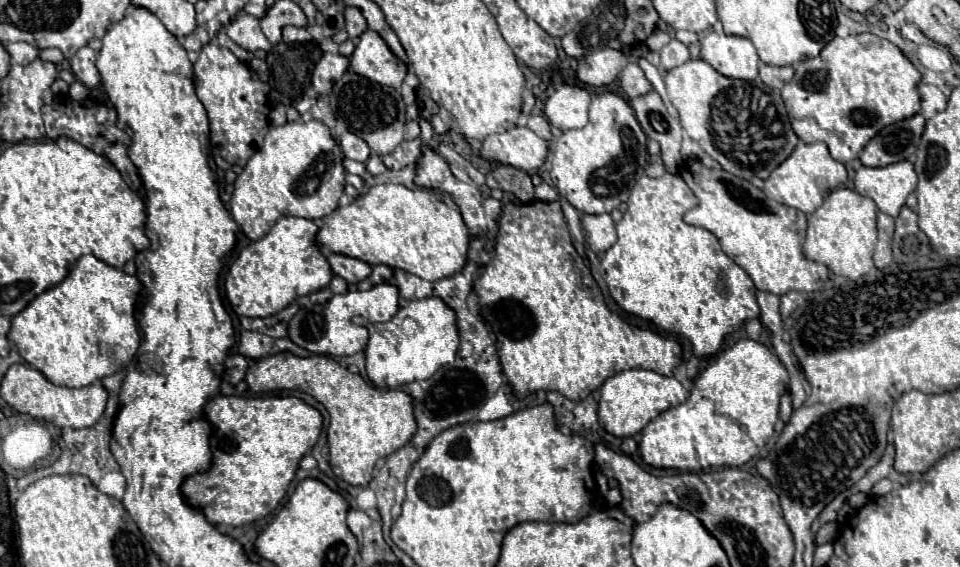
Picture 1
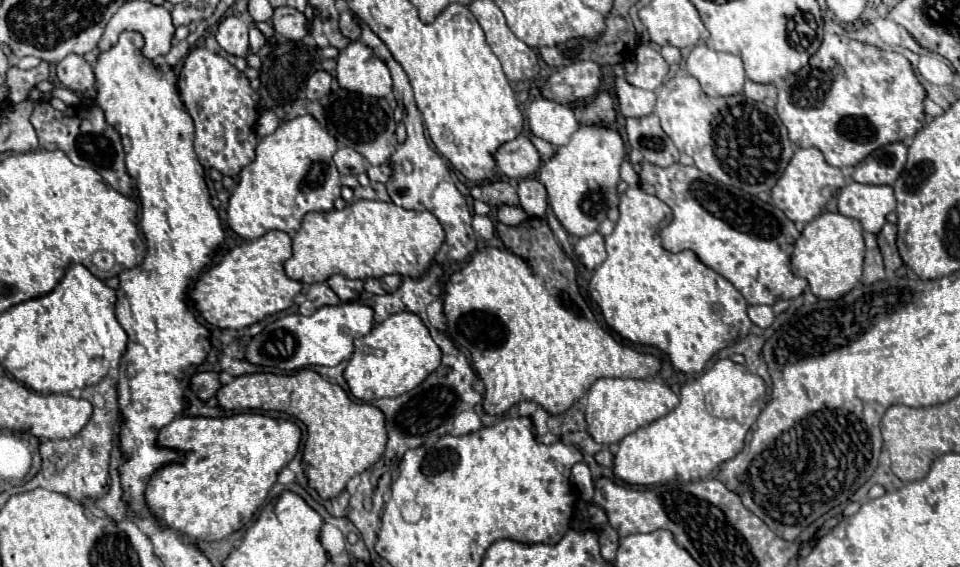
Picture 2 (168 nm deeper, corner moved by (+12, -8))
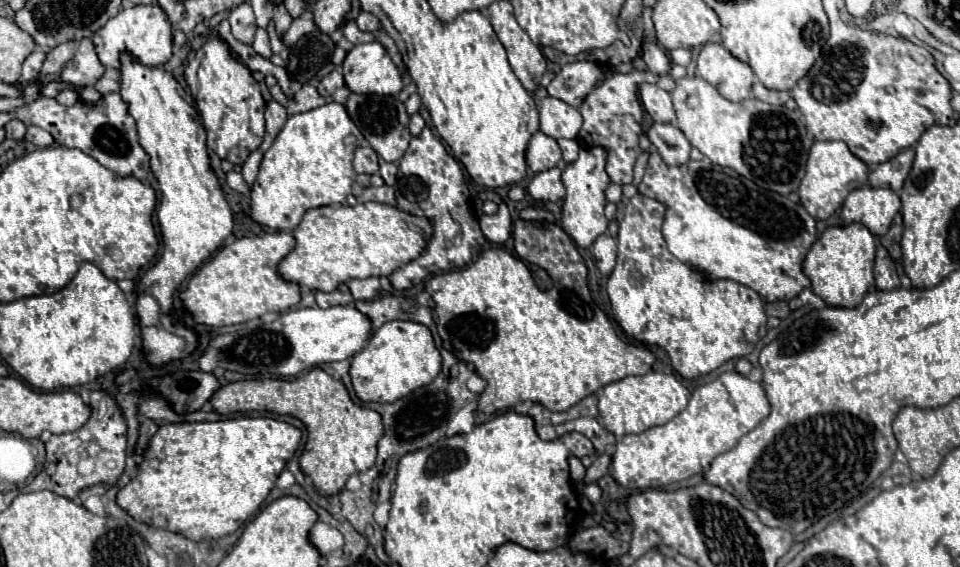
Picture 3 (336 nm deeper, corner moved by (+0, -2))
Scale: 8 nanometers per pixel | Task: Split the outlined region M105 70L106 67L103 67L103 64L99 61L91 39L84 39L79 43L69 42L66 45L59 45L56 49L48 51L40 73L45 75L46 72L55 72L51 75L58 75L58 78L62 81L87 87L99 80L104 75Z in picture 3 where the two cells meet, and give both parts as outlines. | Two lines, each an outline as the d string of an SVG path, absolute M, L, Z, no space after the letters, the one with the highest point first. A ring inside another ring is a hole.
M91 39L76 43L73 57L64 65L58 78L78 86L92 86L104 75L106 67L99 61Z
M69 42L66 45L59 45L56 49L48 51L40 71L41 75L45 75L46 72L55 72L55 74L51 75L61 73L64 65L73 57L74 47L76 47L76 43Z

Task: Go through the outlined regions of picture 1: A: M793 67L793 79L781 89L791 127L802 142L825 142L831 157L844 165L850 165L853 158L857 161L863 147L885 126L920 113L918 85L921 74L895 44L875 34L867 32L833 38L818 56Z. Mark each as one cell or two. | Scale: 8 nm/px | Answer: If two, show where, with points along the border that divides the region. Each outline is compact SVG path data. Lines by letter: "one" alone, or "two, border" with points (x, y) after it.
A: one

